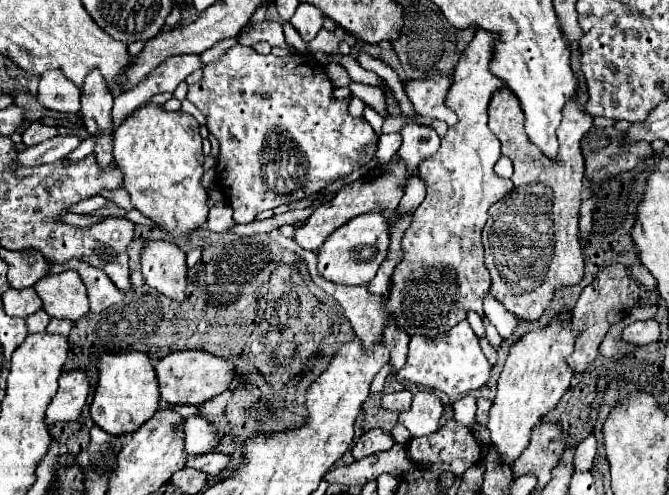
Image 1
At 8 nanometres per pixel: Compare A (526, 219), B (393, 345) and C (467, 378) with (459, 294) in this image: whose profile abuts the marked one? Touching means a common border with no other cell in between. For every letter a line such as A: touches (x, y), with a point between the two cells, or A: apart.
A: touches (482, 231)
B: touches (398, 327)
C: touches (440, 335)

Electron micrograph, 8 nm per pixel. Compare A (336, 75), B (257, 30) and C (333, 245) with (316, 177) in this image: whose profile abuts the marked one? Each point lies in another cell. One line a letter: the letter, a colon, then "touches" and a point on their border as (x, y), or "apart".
A: touches (328, 77)
B: touches (244, 45)
C: apart

